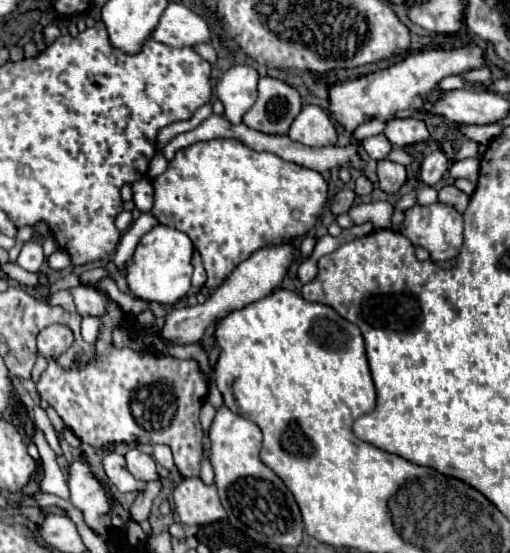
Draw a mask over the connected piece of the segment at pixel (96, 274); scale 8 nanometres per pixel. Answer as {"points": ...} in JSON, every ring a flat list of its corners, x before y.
{"points":[[94,268,94,270,86,270,80,274,80,282,88,284,88,286,96,286,96,282,100,282,102,278,108,278,110,272,106,268]]}

